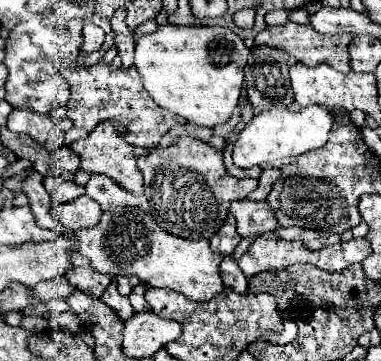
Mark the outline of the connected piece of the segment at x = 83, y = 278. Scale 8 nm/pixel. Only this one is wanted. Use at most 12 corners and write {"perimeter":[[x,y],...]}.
{"perimeter":[[71,252],[67,280],[101,296],[111,278],[97,274],[79,252]]}

